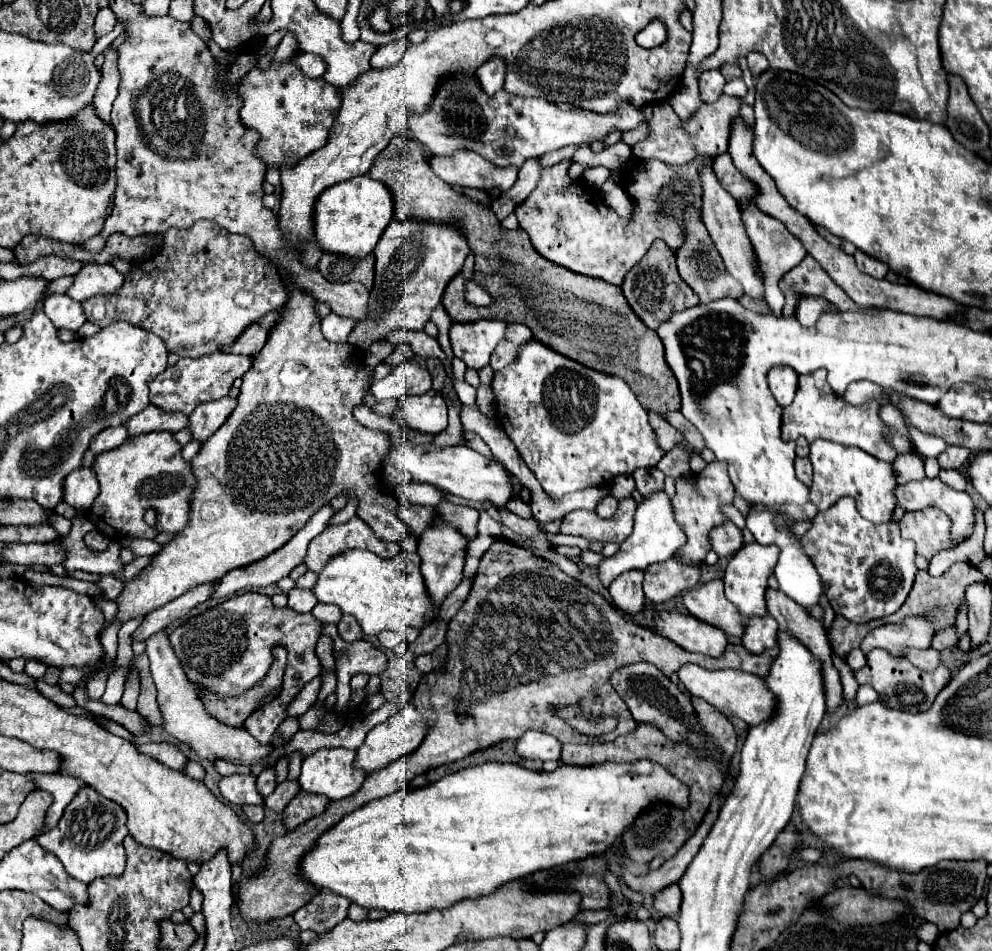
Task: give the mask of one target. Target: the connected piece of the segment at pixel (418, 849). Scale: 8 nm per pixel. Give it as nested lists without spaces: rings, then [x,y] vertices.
[[[637,760],[635,764],[617,764],[617,762],[603,762],[603,764],[593,764],[593,766],[565,766],[561,764],[559,768],[555,768],[553,772],[535,772],[535,770],[527,770],[521,764],[515,762],[487,762],[481,766],[473,766],[473,768],[465,768],[459,770],[455,774],[449,774],[425,788],[417,788],[417,790],[399,790],[395,794],[389,794],[385,798],[379,798],[375,802],[369,802],[365,806],[361,806],[359,810],[347,814],[337,826],[333,826],[329,832],[325,832],[317,846],[303,856],[301,860],[301,876],[305,880],[309,880],[311,884],[317,884],[321,888],[329,888],[333,892],[339,892],[341,896],[349,898],[351,902],[373,910],[373,908],[381,908],[387,912],[405,912],[405,914],[419,914],[419,912],[429,912],[429,910],[445,910],[451,908],[453,904],[461,902],[461,900],[477,900],[479,896],[487,896],[491,894],[495,888],[519,880],[523,876],[529,876],[531,872],[537,870],[547,870],[547,868],[555,868],[555,866],[563,866],[571,860],[583,860],[587,856],[597,856],[603,854],[605,850],[609,850],[615,842],[619,842],[619,836],[623,836],[623,832],[627,828],[631,828],[631,820],[635,820],[635,816],[639,816],[639,812],[643,812],[643,808],[649,808],[651,804],[663,800],[667,804],[679,804],[679,808],[683,808],[683,804],[687,804],[687,786],[679,784],[679,780],[675,776],[671,776],[661,764],[651,764],[651,760]]]

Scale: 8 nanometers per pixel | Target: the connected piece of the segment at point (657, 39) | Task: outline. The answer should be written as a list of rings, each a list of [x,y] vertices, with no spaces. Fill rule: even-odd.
[[[651,20],[649,26],[645,26],[637,36],[635,36],[635,42],[641,46],[641,48],[655,48],[655,46],[661,46],[667,42],[667,28],[661,20]]]

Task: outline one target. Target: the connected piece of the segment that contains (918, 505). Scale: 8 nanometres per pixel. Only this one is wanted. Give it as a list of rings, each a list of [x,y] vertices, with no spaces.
[[[923,478],[895,488],[897,504],[905,510],[923,510],[935,506],[951,518],[951,536],[955,544],[967,540],[975,528],[973,500],[967,492],[957,492],[943,484],[939,478]]]

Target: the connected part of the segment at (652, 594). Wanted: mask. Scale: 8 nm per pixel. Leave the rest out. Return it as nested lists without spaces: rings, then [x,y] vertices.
[[[671,556],[667,562],[650,565],[643,578],[643,594],[647,602],[667,602],[681,592],[691,590],[701,580],[701,566],[679,564],[679,556]]]

